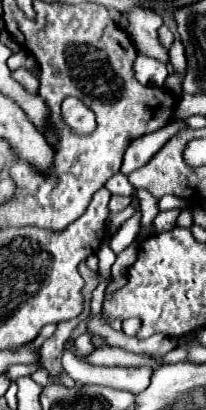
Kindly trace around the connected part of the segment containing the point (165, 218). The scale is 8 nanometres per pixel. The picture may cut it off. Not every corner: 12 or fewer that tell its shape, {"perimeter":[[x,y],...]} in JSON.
{"perimeter":[[181,210],[159,212],[153,221],[155,232],[173,229]]}

